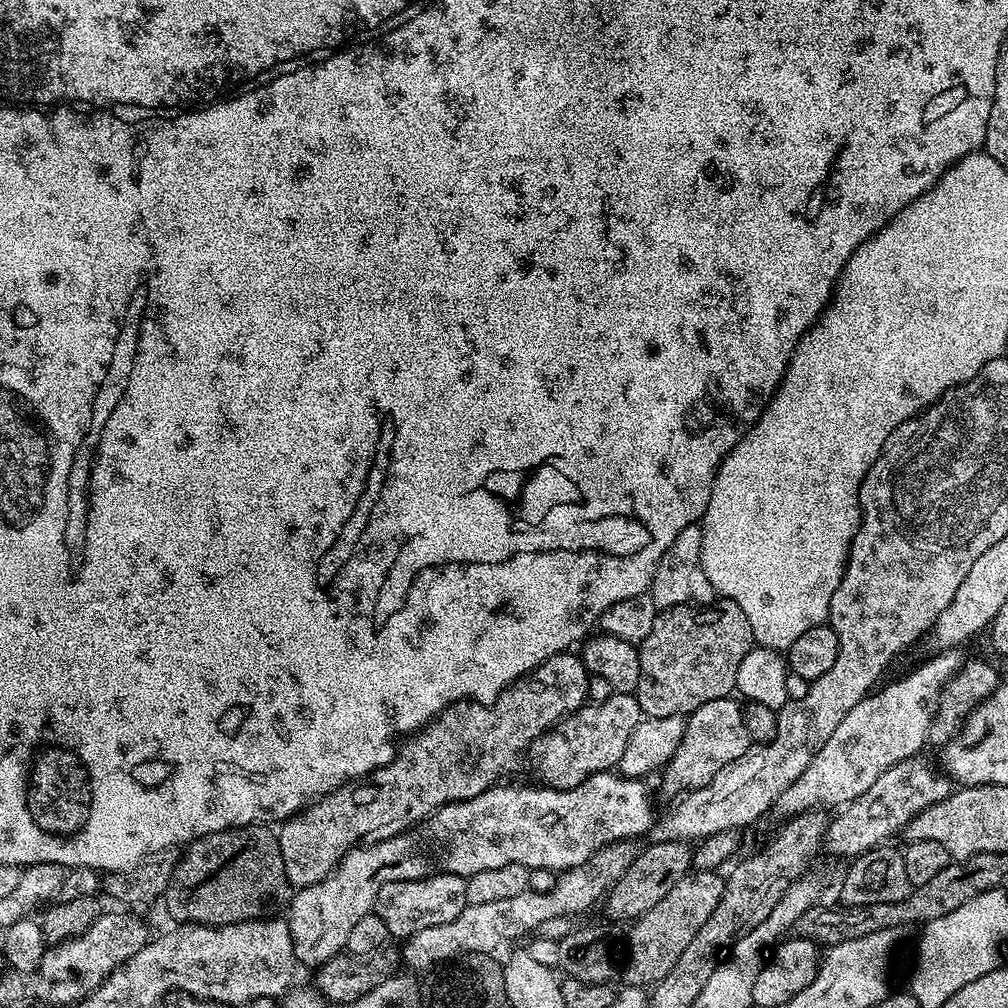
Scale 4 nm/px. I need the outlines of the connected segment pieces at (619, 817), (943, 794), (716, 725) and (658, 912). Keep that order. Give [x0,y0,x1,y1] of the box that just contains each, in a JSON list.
[[286,770,654,970],[822,758,954,858],[660,696,750,797],[624,871,725,989]]

